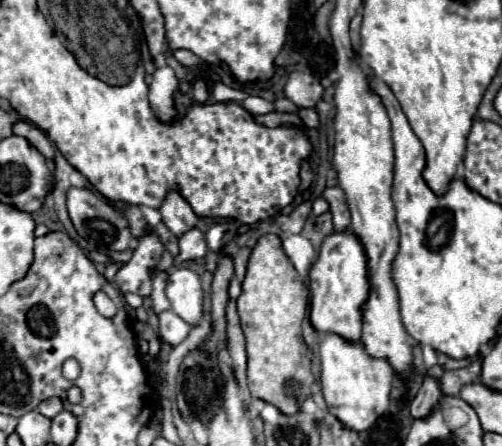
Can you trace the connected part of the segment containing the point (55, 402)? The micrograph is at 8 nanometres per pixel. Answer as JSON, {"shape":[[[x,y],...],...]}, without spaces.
{"shape":[[[49,397],[49,399],[41,401],[37,409],[39,409],[39,411],[45,415],[45,417],[53,419],[57,413],[61,413],[61,411],[63,411],[63,401],[61,401],[59,397]]]}

